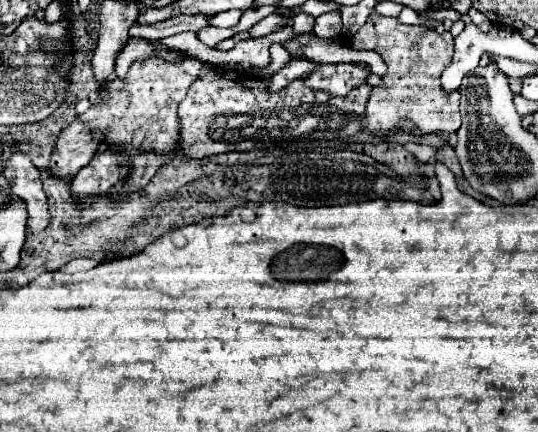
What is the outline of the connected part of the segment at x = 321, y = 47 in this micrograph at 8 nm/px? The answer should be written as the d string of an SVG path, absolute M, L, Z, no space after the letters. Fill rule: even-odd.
M302 35L294 41L284 43L292 57L306 57L318 63L366 63L372 73L384 75L386 63L372 51L356 51L348 45L342 45L342 39L320 39L314 35Z

